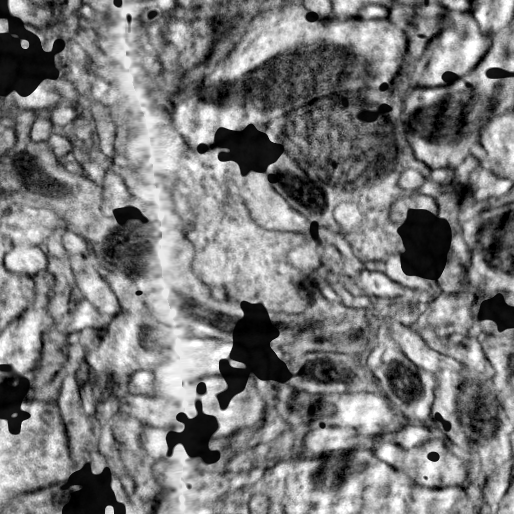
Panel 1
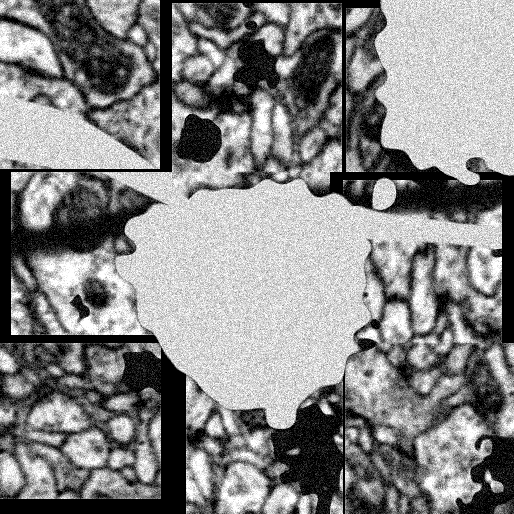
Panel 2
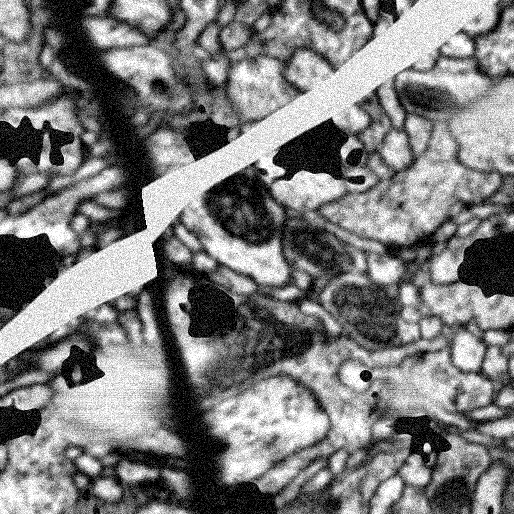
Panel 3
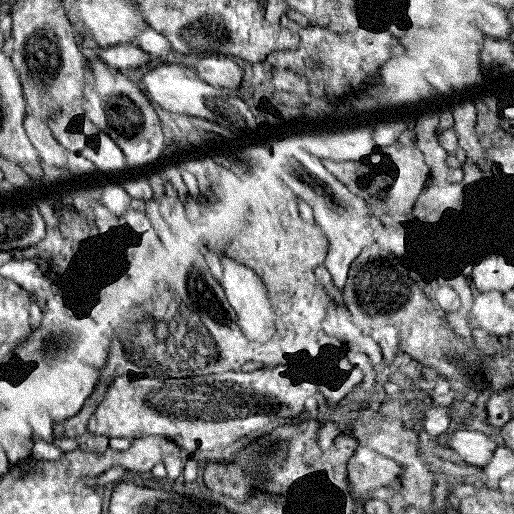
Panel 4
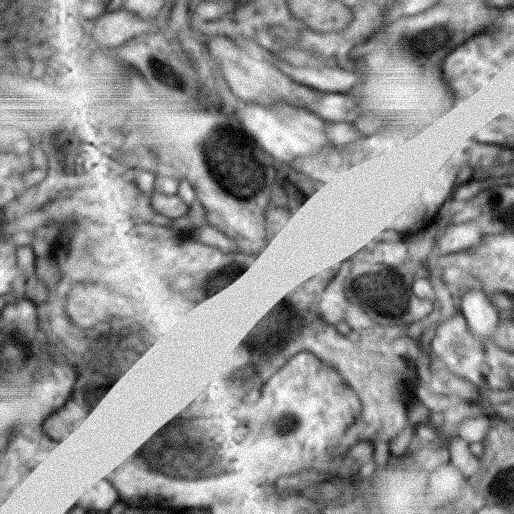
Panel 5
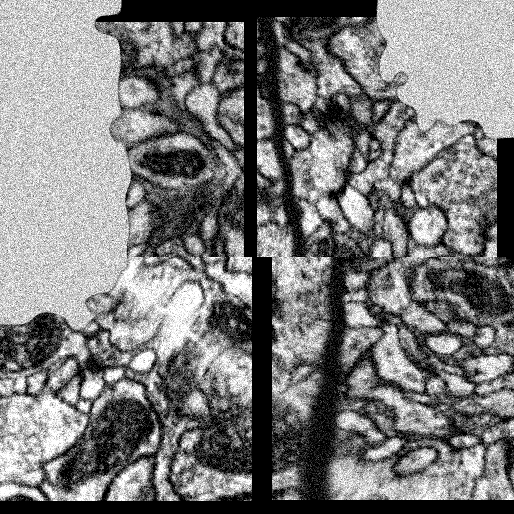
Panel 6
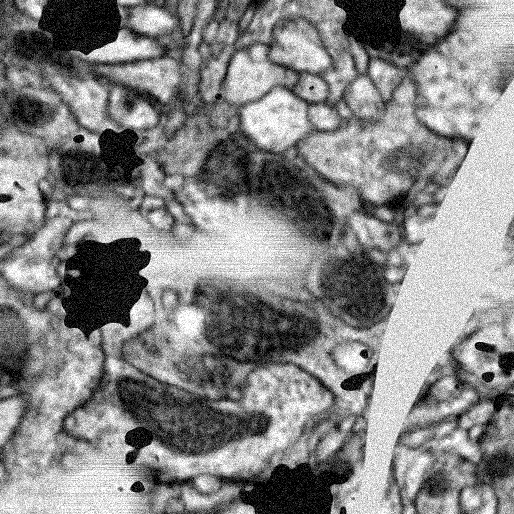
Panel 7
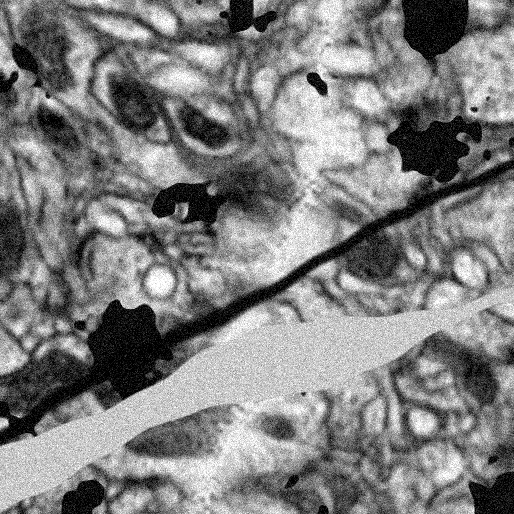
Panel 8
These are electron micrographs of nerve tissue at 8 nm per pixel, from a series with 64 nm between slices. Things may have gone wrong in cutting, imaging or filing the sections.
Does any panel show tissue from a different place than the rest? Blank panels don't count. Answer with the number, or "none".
none

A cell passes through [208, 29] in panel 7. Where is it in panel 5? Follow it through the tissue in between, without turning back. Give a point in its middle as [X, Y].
[270, 25]

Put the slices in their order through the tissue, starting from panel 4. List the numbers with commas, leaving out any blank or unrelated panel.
4, 1, 6, 8, 2, 5, 3, 7

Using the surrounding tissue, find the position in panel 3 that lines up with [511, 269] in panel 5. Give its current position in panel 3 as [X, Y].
[509, 307]

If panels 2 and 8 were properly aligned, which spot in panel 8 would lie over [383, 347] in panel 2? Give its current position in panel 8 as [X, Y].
[382, 135]

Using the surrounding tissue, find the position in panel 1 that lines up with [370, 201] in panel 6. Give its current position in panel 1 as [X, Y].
[84, 294]

